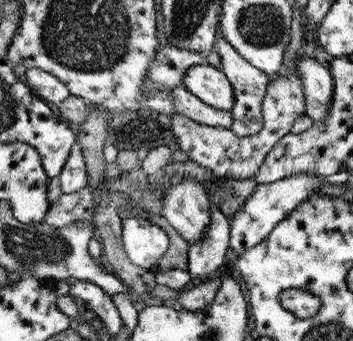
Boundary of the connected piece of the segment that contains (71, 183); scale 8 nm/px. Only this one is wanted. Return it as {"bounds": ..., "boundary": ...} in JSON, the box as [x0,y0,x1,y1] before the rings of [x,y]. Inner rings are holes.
{"bounds":[57,143,90,194],"boundary":[[[80,143],[71,147],[70,157],[67,159],[63,171],[57,178],[64,194],[79,192],[90,181],[87,172],[86,157]]]}

